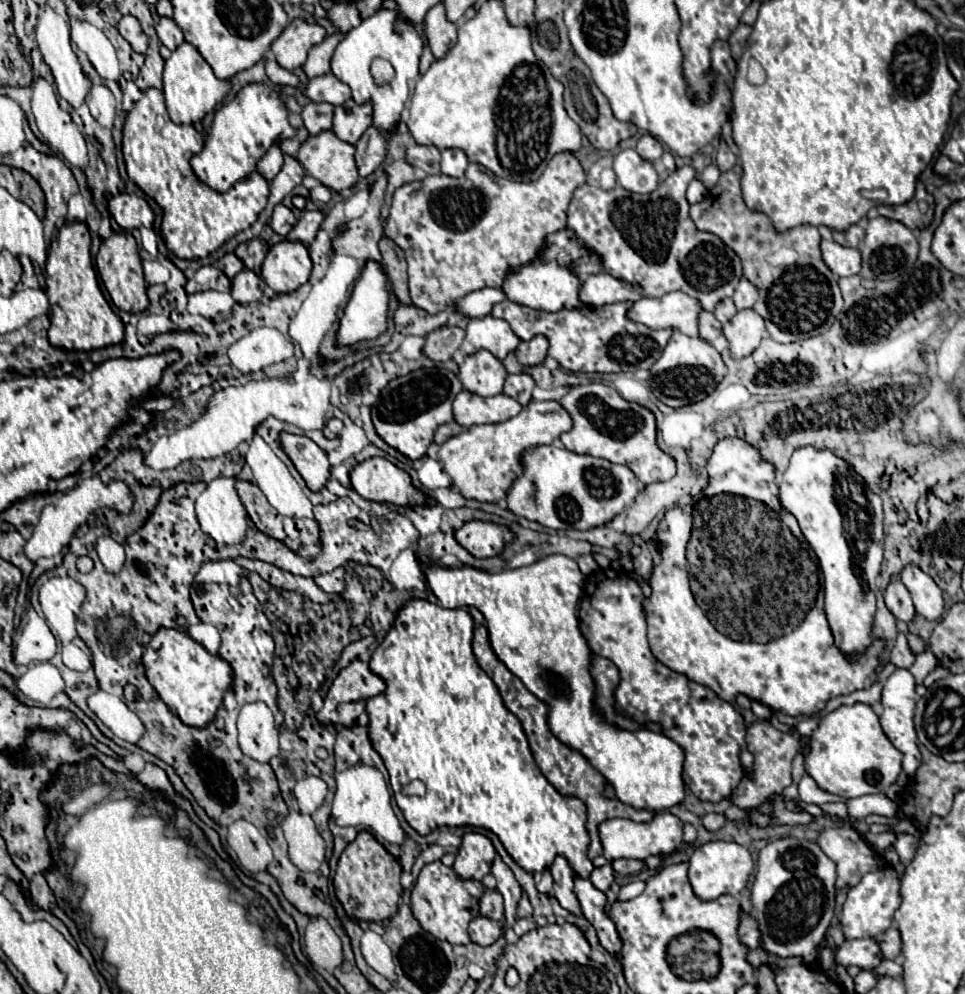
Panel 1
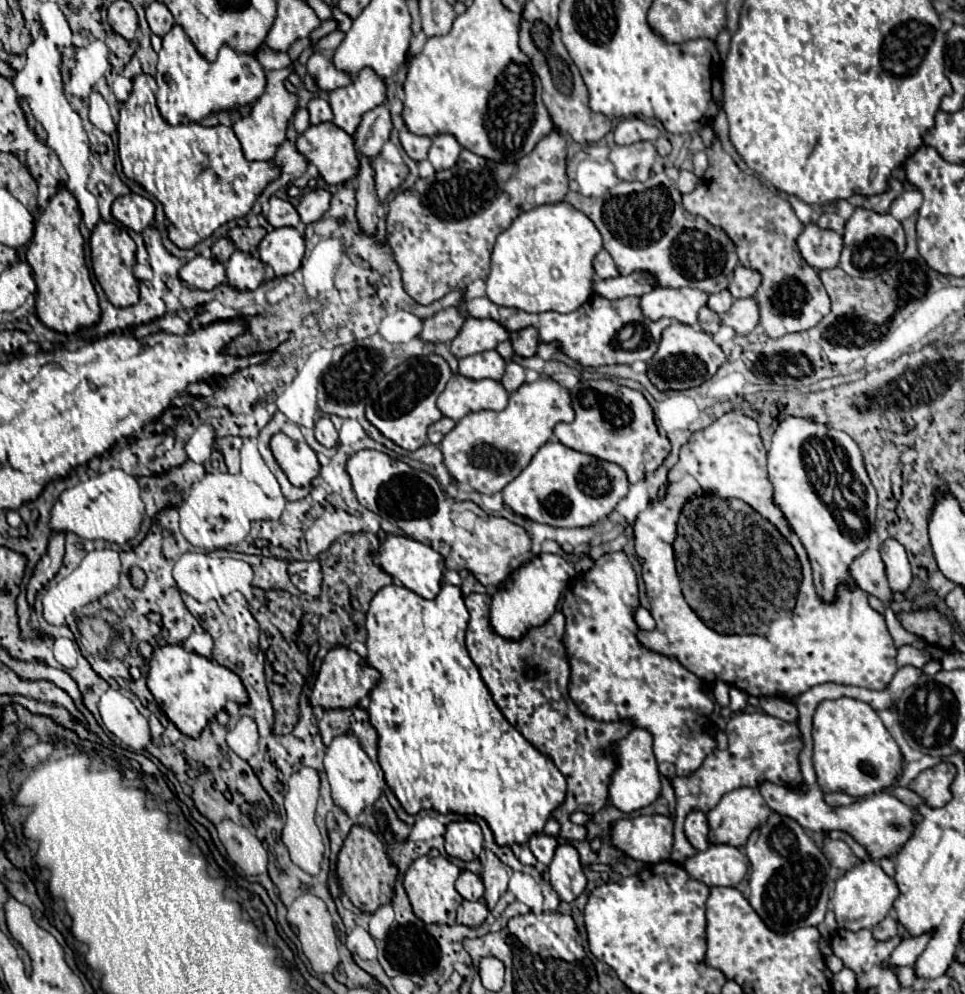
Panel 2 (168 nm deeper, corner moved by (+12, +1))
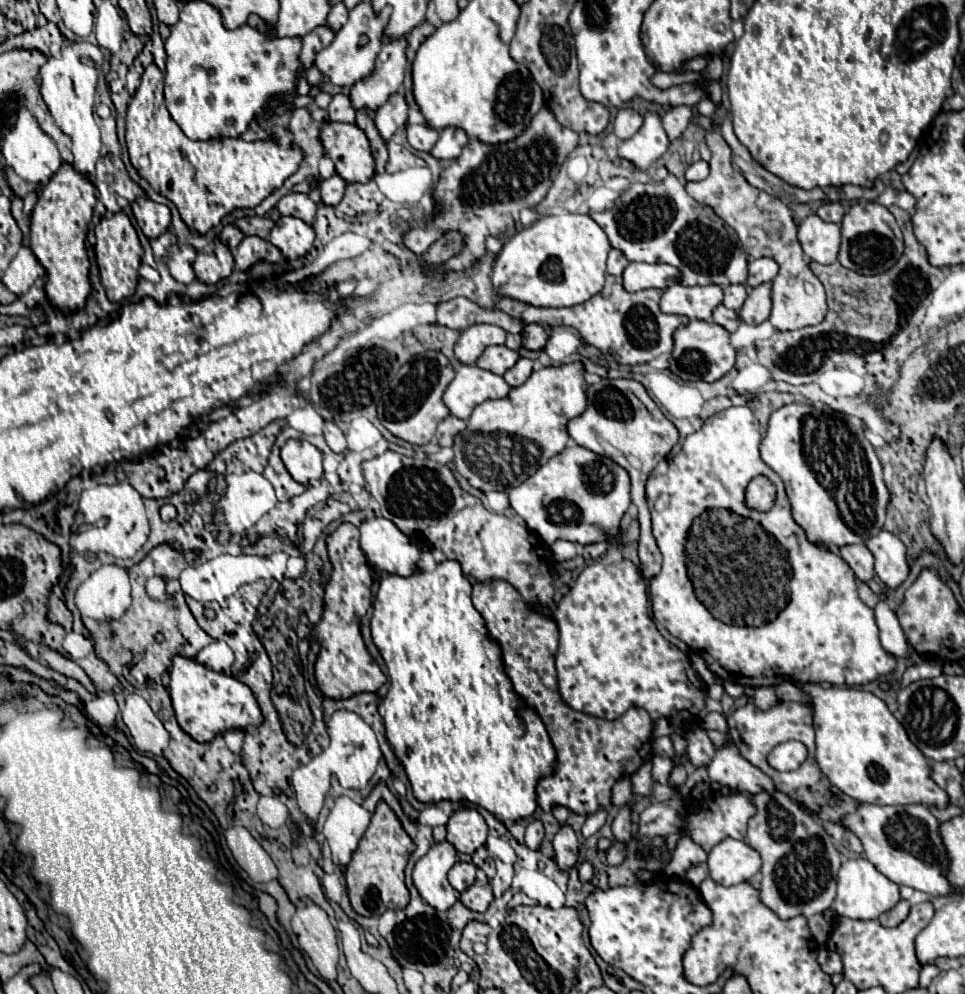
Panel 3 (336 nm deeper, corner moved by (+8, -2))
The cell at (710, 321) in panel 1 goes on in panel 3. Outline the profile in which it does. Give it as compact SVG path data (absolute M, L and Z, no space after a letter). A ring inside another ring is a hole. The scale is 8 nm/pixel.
M718 305L718 307L714 309L714 313L712 313L712 323L720 325L720 327L724 327L728 333L732 333L732 331L736 331L736 327L740 325L740 319L738 319L738 313L736 313L736 311L730 311L730 309L726 309L724 305Z

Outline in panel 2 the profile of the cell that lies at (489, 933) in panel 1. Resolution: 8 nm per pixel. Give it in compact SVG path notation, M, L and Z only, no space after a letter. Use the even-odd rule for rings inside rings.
M462 900L458 908L458 922L466 926L480 926L488 916L484 900Z

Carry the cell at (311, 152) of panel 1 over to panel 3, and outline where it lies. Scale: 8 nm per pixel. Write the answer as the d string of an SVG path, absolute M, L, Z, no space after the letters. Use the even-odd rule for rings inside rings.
M326 121L320 129L320 143L344 181L368 183L372 179L374 159L370 155L370 145L356 125Z

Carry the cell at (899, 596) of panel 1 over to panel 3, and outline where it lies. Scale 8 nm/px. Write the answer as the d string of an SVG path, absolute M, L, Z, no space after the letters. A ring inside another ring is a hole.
M848 545L848 547L840 549L840 555L852 567L854 575L860 581L868 583L868 581L874 579L874 575L876 575L874 559L872 559L872 553L868 551L868 547L864 547L864 545Z

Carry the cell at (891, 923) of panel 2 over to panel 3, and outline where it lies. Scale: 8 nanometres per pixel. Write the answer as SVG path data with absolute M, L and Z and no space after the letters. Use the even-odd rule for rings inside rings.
M900 901L894 909L890 909L890 911L886 911L884 915L880 915L880 925L882 927L898 927L906 917L908 917L908 911L910 911L910 905L908 905L908 901Z

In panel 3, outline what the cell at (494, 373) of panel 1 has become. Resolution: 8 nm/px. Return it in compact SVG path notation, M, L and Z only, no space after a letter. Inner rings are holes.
M492 345L488 347L476 361L476 365L480 369L486 369L486 371L492 371L496 375L504 375L508 369L512 369L518 361L518 353L508 349L506 345Z

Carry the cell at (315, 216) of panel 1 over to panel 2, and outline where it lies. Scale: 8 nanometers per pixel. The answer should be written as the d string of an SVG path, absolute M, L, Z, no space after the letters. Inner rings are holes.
M316 188L316 190L306 192L298 204L302 222L312 224L312 222L320 220L322 214L330 208L330 200L332 200L332 194L326 188Z

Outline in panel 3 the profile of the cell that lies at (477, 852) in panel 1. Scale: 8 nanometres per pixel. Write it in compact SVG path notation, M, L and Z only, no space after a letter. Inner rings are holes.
M476 809L456 811L450 817L446 829L448 829L446 835L448 843L452 843L458 853L466 853L466 855L480 849L488 837L488 825Z

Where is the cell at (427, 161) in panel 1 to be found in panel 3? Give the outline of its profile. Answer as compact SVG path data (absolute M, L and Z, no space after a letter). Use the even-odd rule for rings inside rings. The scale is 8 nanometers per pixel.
M408 125L408 143L418 151L430 151L438 139L438 131L430 129L428 125Z

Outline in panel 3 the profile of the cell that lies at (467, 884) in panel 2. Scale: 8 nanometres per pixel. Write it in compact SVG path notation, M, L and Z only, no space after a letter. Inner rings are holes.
M456 863L448 873L448 881L458 893L464 893L476 881L476 867L472 863Z

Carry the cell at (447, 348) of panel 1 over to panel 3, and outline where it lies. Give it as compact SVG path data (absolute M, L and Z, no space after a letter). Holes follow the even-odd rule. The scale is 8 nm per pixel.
M456 297L452 301L440 303L438 305L438 313L436 313L436 325L444 325L456 331L464 331L472 325L478 323L492 323L502 327L508 333L520 333L522 331L522 321L496 311L496 309L482 309L476 303L464 299L464 297Z

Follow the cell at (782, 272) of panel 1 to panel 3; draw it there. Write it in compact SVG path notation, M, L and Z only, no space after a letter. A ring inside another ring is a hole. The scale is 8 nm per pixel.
M716 107L712 115L712 129L706 133L706 145L712 151L710 175L698 183L686 183L686 191L700 205L712 207L716 215L720 215L720 219L724 219L738 233L746 255L772 257L780 265L780 271L772 281L772 313L768 321L778 331L794 331L806 325L818 325L824 321L828 311L826 293L818 277L804 261L804 253L798 243L798 225L794 223L794 213L784 201L752 187L738 171L734 171L732 149L720 135L720 123L726 117L726 109Z

